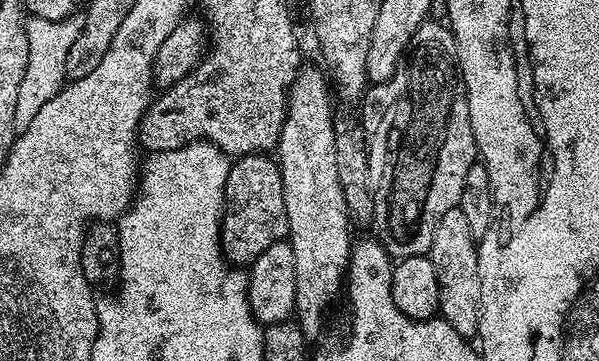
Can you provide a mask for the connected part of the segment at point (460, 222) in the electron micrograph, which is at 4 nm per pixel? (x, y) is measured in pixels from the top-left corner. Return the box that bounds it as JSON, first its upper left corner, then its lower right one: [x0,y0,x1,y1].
[428,206,481,340]

